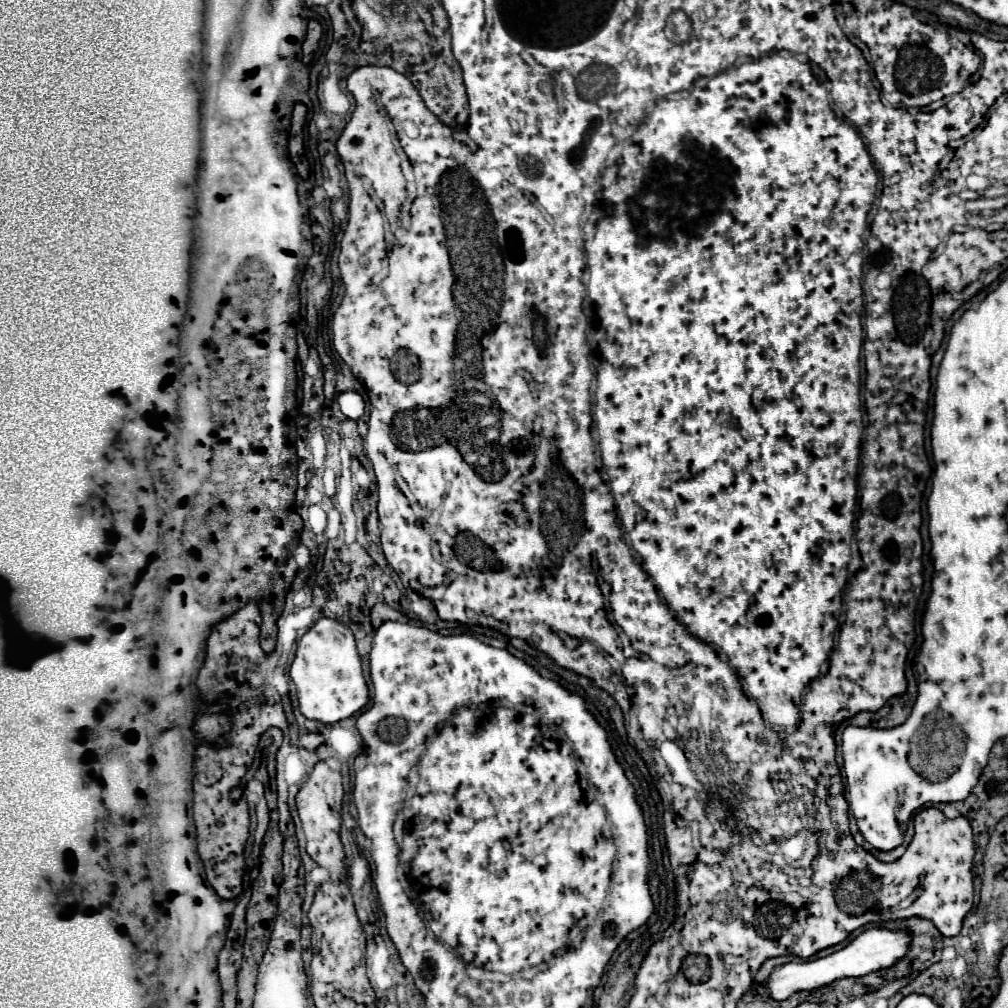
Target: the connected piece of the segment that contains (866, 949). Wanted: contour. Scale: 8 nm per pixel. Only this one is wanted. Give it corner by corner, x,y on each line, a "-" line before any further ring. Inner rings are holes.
870,927
870,929
862,931
858,937
854,937
846,947
842,947
840,951
836,951
828,957
808,959
808,961
792,961
792,963
784,963
784,965
776,967
766,981
766,993
774,1001
784,1001
798,991
814,991
824,985
830,985
836,979
864,977
868,973
888,969
910,951
910,943
912,943
912,935
904,929
890,931
884,927

